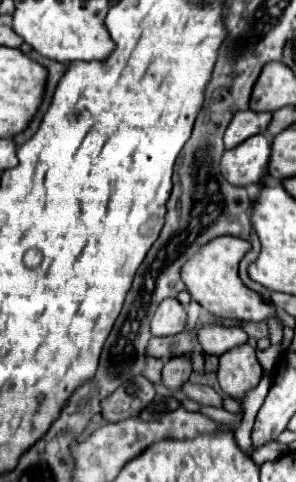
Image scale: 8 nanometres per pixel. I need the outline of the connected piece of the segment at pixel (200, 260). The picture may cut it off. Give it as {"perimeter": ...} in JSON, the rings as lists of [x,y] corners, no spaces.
{"perimeter":[[[218,236],[204,244],[184,266],[182,266],[182,282],[190,292],[192,300],[196,300],[208,314],[230,318],[230,320],[250,320],[262,322],[268,316],[274,316],[272,306],[264,306],[262,298],[244,286],[238,276],[238,264],[244,254],[250,250],[250,242],[236,238],[236,236]]]}

